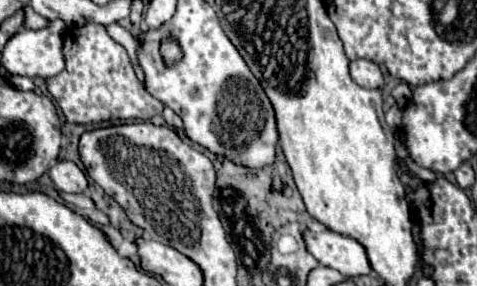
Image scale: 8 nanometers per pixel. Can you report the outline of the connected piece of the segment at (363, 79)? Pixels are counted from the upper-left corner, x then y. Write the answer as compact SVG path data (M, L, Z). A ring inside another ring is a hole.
M370 60L350 62L350 74L352 74L354 82L362 88L382 88L382 84L384 84L380 68Z

